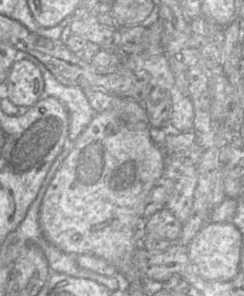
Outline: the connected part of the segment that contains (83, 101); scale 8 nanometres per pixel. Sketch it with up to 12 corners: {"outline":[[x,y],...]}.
{"outline":[[38,59],[45,96],[57,98],[69,114],[68,140],[74,144],[97,114],[85,91],[59,83]]}

